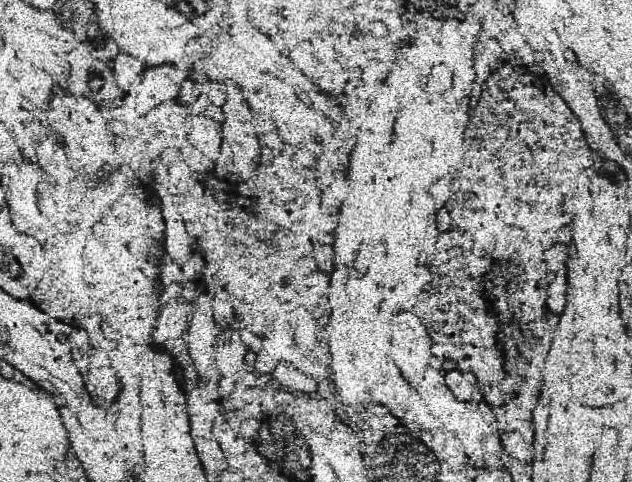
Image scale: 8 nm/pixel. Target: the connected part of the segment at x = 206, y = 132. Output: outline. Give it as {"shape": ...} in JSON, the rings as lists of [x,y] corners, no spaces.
{"shape":[[[206,115],[192,117],[188,139],[202,155],[206,155],[210,161],[216,161],[218,151],[220,151],[220,125],[218,123],[214,123]]]}

